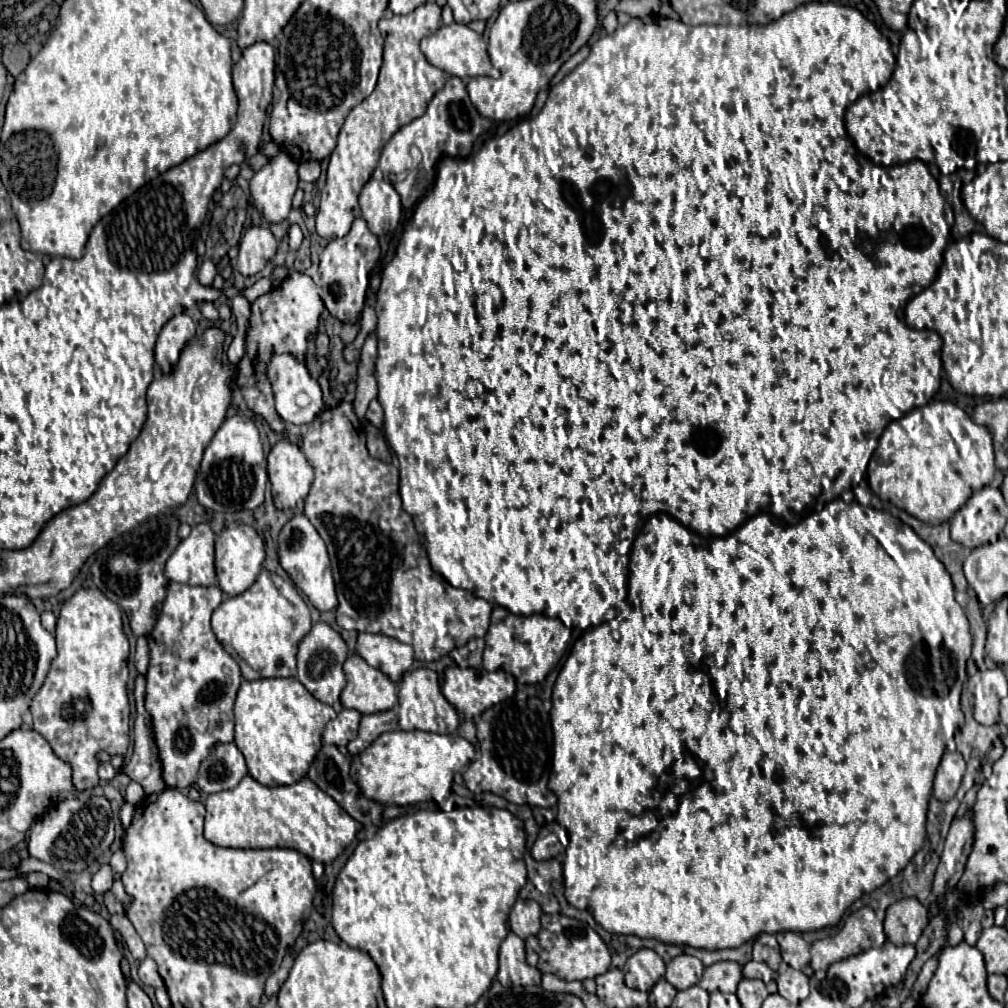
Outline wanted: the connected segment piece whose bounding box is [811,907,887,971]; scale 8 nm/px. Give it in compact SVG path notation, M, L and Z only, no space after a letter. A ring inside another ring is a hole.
M863 907L847 917L847 923L837 935L819 939L811 945L811 967L815 971L827 969L831 963L857 955L861 951L881 947L885 943L883 923L871 907Z

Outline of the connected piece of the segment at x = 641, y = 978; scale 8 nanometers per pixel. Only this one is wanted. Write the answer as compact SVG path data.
M639 949L625 963L627 985L639 991L651 991L651 987L663 977L665 963L653 949Z

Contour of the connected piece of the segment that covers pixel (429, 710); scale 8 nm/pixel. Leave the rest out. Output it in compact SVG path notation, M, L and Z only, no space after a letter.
M415 669L403 675L399 683L399 727L403 731L429 731L449 735L459 727L461 719L457 709L443 697L439 677L431 669Z

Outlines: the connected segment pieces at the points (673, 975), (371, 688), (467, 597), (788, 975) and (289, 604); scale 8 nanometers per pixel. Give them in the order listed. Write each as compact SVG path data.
M679 955L667 965L665 979L675 987L675 989L689 989L699 983L703 975L703 963L693 957L693 955Z
M349 655L343 663L347 685L341 691L341 703L359 713L379 713L397 705L395 683L379 669L371 667L359 655Z
M341 401L339 405L325 409L313 423L309 423L303 435L303 451L315 469L315 481L305 499L305 515L315 525L329 549L339 599L337 625L347 631L395 637L401 643L411 645L415 659L425 663L437 661L471 639L483 637L489 629L493 605L463 589L451 591L451 595L447 581L443 581L443 577L431 569L413 519L401 507L399 471L397 467L373 459L367 453L365 431L353 411L353 405Z
M781 965L777 985L779 985L779 993L795 1005L809 997L809 977L803 971L797 971L789 965Z
M263 569L257 577L257 581L241 595L227 597L219 609L211 617L213 633L221 647L239 663L241 673L245 679L261 679L261 677L295 677L297 675L297 649L301 639L311 631L311 611L295 585L291 581L285 581L277 573L271 573Z

